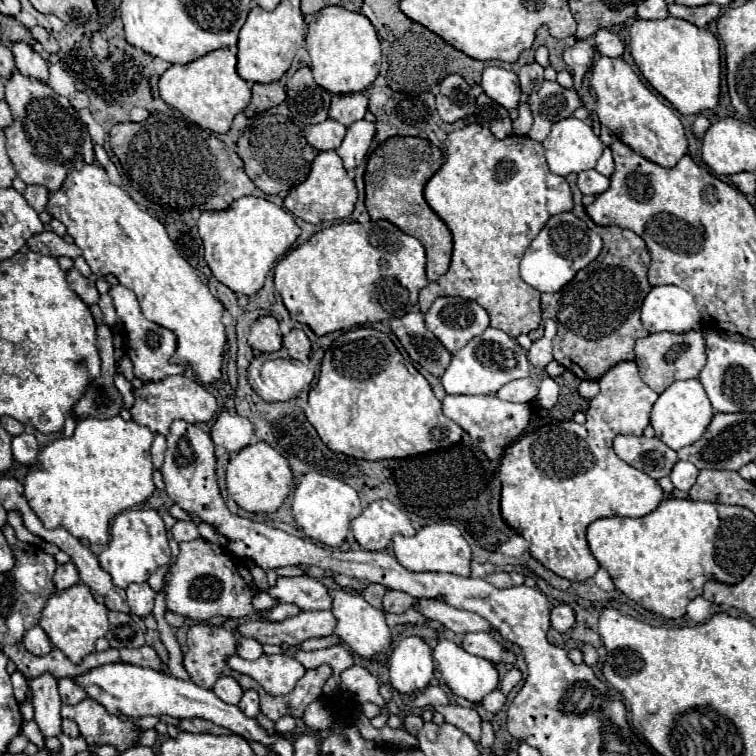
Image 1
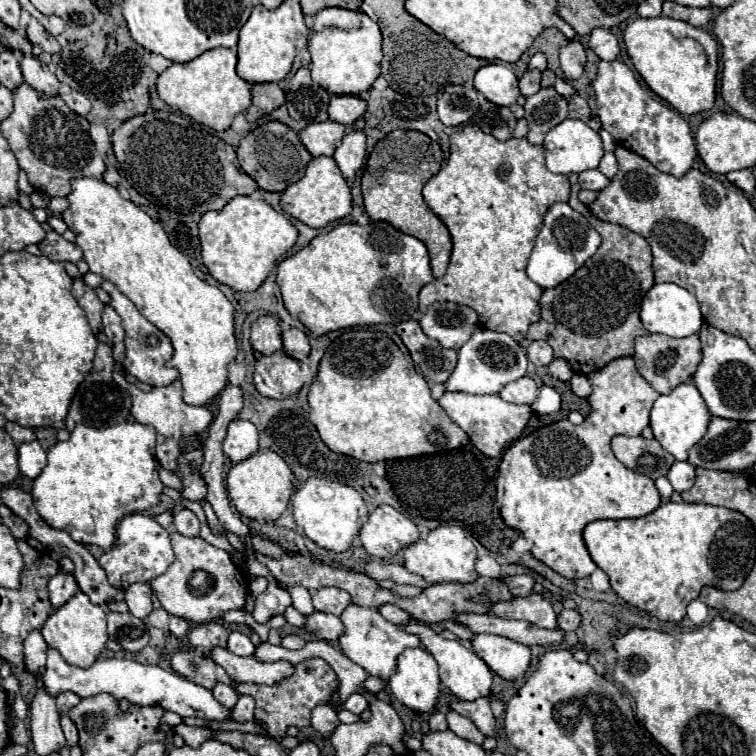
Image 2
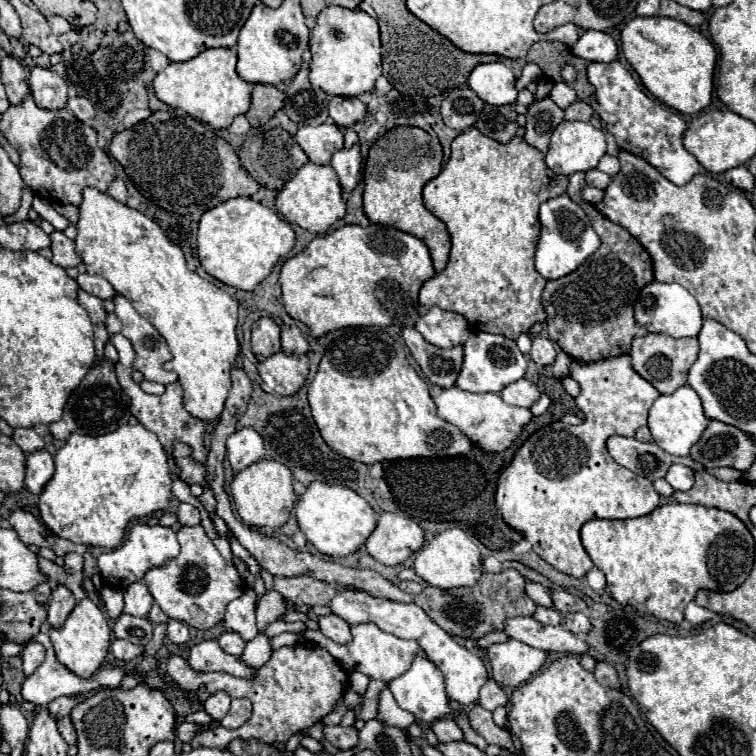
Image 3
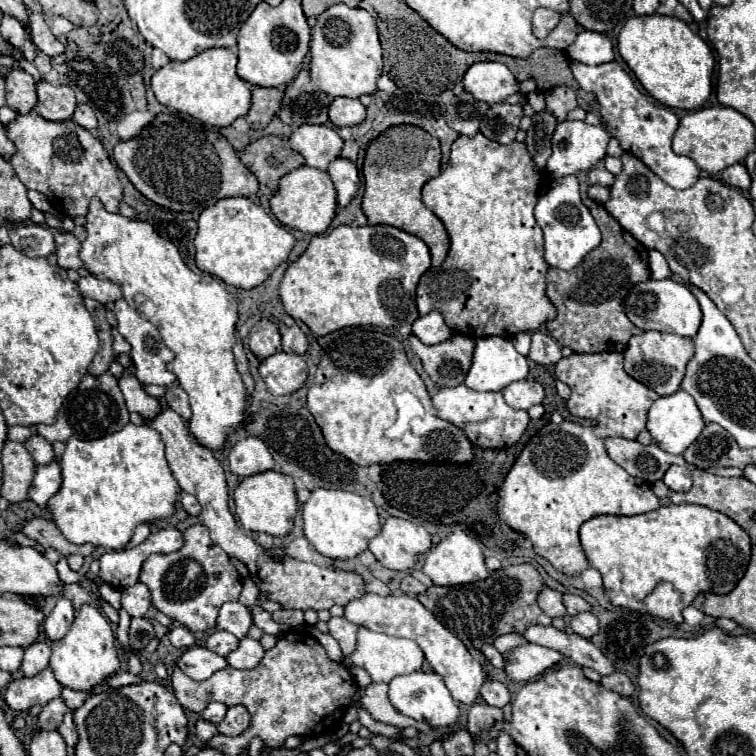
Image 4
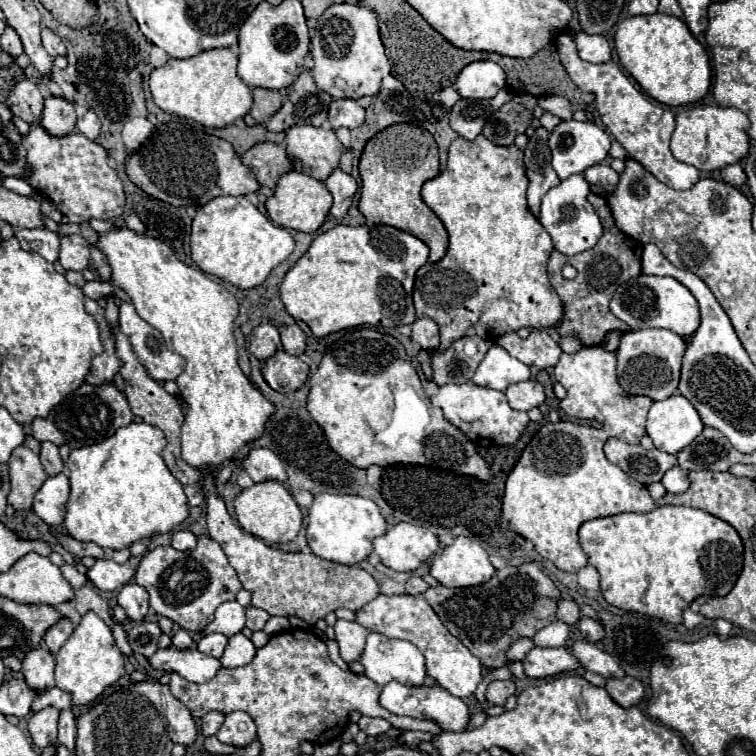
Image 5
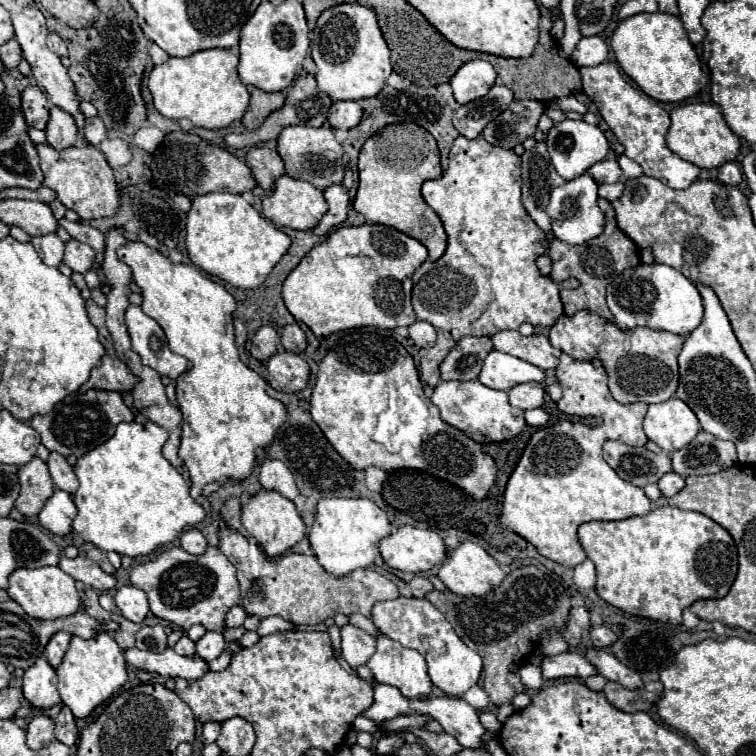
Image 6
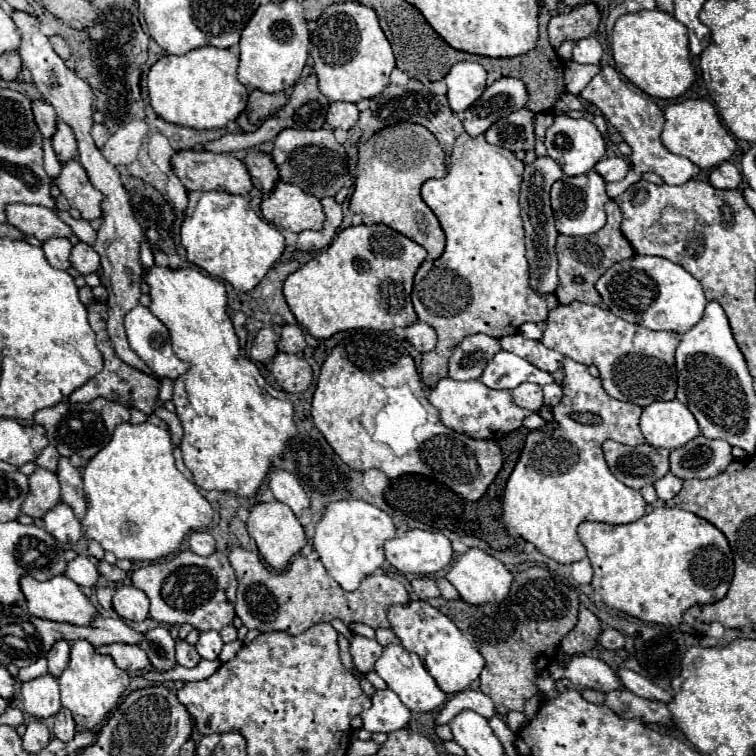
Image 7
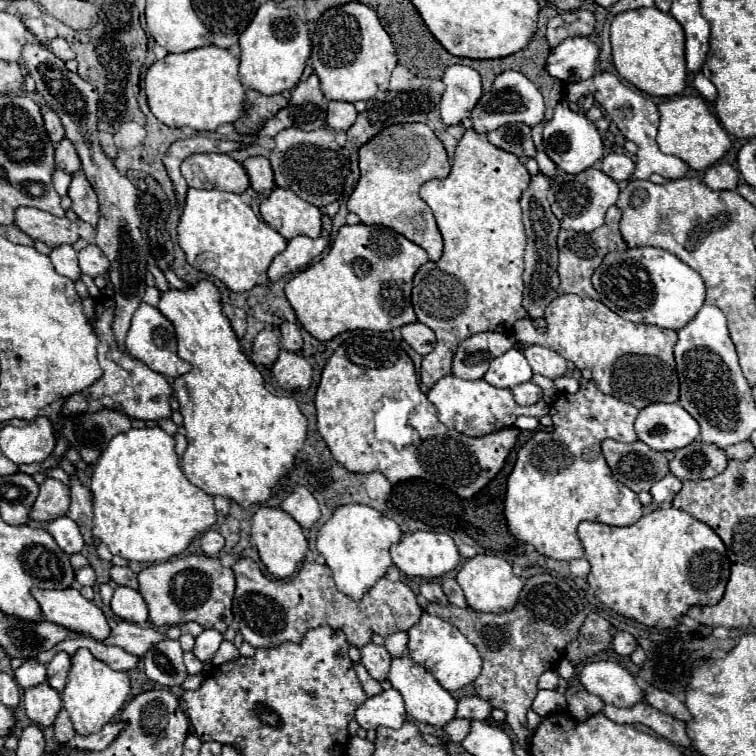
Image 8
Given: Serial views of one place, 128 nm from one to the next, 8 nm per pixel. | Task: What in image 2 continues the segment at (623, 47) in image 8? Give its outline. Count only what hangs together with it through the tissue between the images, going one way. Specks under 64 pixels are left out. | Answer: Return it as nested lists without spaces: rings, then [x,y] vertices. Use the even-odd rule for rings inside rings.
[[[668,16],[636,18],[624,30],[624,44],[644,82],[680,114],[698,114],[714,106],[718,74],[718,42],[702,28]]]

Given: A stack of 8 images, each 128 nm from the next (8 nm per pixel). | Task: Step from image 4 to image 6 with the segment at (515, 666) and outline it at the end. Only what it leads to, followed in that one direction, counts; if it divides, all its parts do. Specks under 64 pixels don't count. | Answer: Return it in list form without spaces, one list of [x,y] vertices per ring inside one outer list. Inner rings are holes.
[[[562,652],[556,656],[544,656],[540,662],[540,670],[544,680],[554,680],[554,678],[588,678],[596,674],[596,668],[580,654],[576,652]]]

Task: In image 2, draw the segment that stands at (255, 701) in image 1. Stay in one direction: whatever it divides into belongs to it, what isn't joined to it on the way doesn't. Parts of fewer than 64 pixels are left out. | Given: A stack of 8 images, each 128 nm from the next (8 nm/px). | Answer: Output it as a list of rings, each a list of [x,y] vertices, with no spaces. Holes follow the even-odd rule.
[[[240,696],[238,704],[232,708],[232,718],[236,722],[248,722],[254,718],[254,698],[252,696]]]

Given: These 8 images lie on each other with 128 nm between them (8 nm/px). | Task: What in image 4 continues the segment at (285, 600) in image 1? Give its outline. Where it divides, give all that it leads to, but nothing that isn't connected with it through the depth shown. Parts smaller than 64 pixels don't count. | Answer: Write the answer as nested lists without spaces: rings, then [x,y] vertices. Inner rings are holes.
[[[364,594],[362,598],[350,600],[344,606],[344,618],[356,626],[370,628],[374,632],[390,634],[390,636],[400,636],[400,638],[410,638],[414,640],[422,652],[426,654],[428,664],[432,666],[434,672],[438,672],[444,678],[446,688],[450,690],[452,698],[462,704],[474,704],[480,692],[480,686],[486,682],[486,674],[472,658],[472,654],[466,650],[460,638],[456,638],[450,630],[446,630],[430,610],[426,610],[414,596],[378,596],[378,594]]]

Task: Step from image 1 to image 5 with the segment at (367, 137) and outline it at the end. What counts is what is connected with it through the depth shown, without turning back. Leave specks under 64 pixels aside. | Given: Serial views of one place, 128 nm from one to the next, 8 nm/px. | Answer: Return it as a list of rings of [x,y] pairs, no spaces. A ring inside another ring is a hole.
[[[336,168],[326,178],[326,186],[328,186],[330,194],[334,196],[334,204],[330,208],[330,214],[334,218],[342,218],[348,212],[350,204],[352,204],[352,198],[354,198],[354,194],[358,190],[358,184],[356,184],[354,176],[350,176],[350,174],[342,172],[340,168]]]

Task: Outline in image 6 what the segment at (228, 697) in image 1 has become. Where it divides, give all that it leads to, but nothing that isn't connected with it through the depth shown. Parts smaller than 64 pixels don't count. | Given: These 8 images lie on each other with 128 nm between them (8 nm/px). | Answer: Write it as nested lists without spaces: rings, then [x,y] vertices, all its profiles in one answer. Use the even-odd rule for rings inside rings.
[[[206,722],[204,724],[204,728],[202,728],[202,740],[204,740],[204,744],[210,744],[210,742],[214,742],[218,738],[220,726],[222,726],[220,722]]]

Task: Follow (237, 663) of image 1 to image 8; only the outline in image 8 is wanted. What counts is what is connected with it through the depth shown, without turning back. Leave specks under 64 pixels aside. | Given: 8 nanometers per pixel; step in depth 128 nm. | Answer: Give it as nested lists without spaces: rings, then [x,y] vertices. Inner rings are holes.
[[[82,636],[82,638],[76,638],[76,640],[68,638],[68,640],[60,642],[60,646],[56,646],[56,650],[64,650],[70,656],[78,648],[88,648],[94,658],[106,662],[114,670],[126,672],[126,670],[134,670],[138,666],[138,656],[136,654],[130,654],[126,650],[120,650],[120,646],[104,646],[102,642],[98,642],[98,640],[90,638],[90,636]]]

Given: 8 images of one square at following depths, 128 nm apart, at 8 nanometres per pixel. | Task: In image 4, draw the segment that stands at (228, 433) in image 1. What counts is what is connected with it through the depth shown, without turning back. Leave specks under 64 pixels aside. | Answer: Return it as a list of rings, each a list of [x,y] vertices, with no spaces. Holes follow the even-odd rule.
[[[246,436],[244,440],[236,442],[228,454],[228,462],[230,472],[236,476],[252,476],[256,472],[266,472],[274,468],[268,448],[256,436]]]

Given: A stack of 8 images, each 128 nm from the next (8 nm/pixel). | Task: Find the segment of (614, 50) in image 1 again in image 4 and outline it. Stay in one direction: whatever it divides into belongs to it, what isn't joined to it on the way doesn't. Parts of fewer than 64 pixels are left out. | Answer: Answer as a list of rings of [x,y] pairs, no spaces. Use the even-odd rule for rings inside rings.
[[[582,30],[574,44],[568,48],[568,56],[582,64],[604,64],[614,60],[614,48],[608,36]]]

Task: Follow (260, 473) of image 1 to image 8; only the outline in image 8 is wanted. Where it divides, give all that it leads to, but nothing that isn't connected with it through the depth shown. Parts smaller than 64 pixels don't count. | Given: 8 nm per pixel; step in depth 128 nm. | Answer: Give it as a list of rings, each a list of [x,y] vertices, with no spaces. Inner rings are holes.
[[[260,506],[252,516],[252,530],[250,530],[250,544],[258,550],[260,560],[268,568],[268,572],[276,578],[290,578],[298,564],[304,560],[308,542],[304,536],[302,526],[284,510],[274,506]]]

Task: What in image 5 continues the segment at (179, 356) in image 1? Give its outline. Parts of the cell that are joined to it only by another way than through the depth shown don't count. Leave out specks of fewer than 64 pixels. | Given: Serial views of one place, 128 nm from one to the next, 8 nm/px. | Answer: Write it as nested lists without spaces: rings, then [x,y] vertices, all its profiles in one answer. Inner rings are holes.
[[[120,226],[102,234],[94,246],[106,256],[112,268],[112,282],[130,296],[138,316],[162,332],[168,350],[178,352],[186,360],[182,374],[176,378],[180,396],[188,402],[186,418],[182,424],[182,458],[190,466],[212,464],[214,468],[220,468],[222,462],[236,458],[246,442],[252,442],[260,436],[260,430],[264,430],[264,422],[272,414],[272,404],[260,394],[260,390],[252,386],[252,382],[242,374],[238,366],[234,340],[234,320],[238,316],[236,298],[226,290],[222,282],[198,268],[180,262],[166,242],[148,234],[136,234],[126,226]]]

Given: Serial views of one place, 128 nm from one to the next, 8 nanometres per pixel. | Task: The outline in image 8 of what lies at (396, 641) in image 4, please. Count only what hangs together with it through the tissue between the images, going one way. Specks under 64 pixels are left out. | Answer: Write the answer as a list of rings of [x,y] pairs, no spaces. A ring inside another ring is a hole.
[[[404,652],[398,658],[392,658],[388,682],[392,684],[392,688],[396,688],[402,694],[402,698],[406,702],[406,712],[412,718],[416,718],[420,722],[428,722],[432,726],[446,726],[454,718],[456,698],[448,690],[444,690],[428,670],[424,670],[420,664],[416,664],[408,656],[408,652]]]

